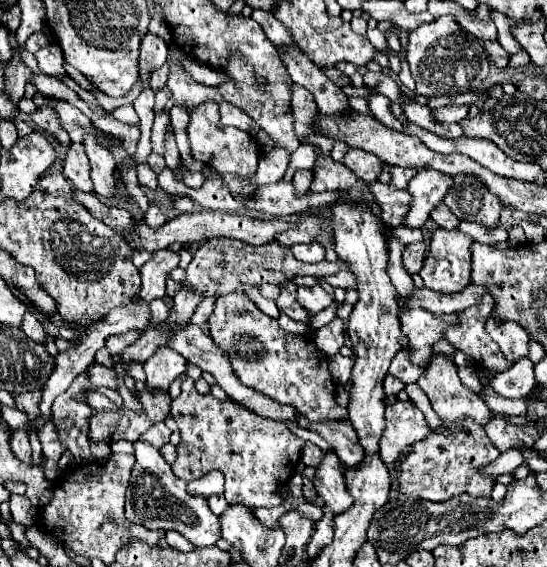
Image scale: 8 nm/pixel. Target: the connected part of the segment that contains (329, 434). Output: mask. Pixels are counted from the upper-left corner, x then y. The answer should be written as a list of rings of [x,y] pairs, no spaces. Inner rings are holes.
[[[300,417],[300,425],[322,435],[334,447],[340,461],[344,465],[348,465],[350,469],[354,469],[354,467],[358,467],[358,463],[362,463],[364,451],[362,451],[362,445],[358,443],[356,431],[350,423],[346,423],[346,421],[310,423],[310,421],[306,421],[306,417]]]

